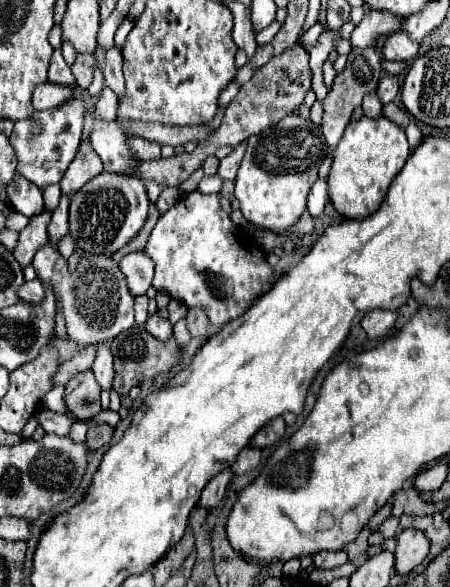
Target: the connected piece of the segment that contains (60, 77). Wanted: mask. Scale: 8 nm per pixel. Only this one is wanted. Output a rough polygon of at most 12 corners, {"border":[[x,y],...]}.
{"border":[[60,49],[52,55],[48,81],[76,87]]}

